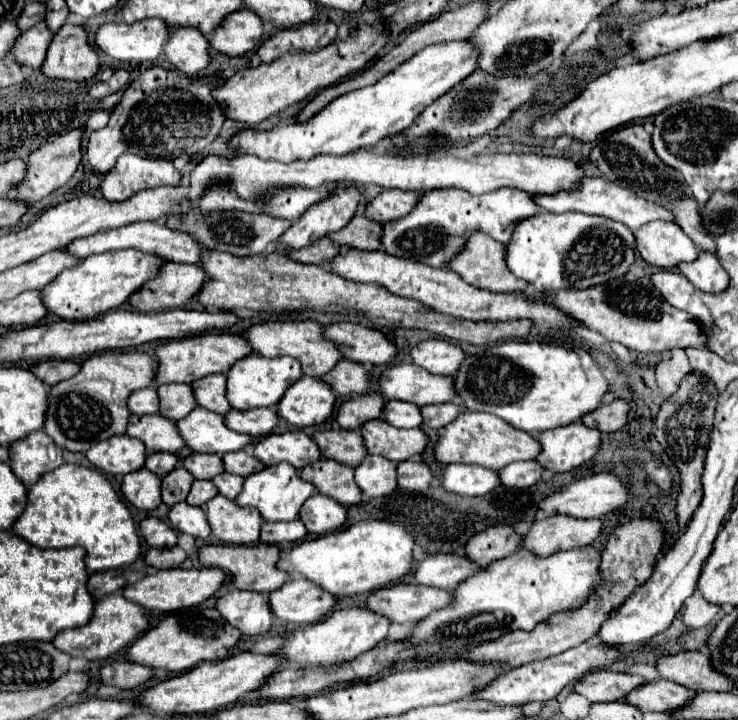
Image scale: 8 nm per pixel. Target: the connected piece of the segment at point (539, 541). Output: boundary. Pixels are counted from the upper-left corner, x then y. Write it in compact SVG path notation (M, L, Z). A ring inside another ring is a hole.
M547 516L535 520L523 536L521 548L535 556L551 556L561 550L589 546L601 530L601 520L575 520L569 516Z

